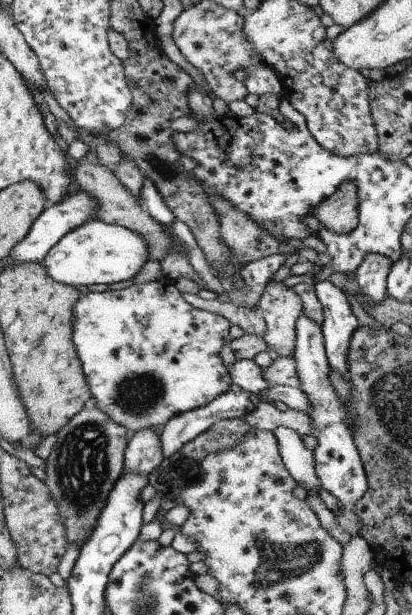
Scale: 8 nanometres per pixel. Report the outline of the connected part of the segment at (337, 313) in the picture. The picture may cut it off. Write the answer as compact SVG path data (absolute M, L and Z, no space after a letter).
M328 280L314 282L313 286L323 309L321 328L329 366L348 378L350 336L361 323L352 312L348 297L340 286L336 287Z

